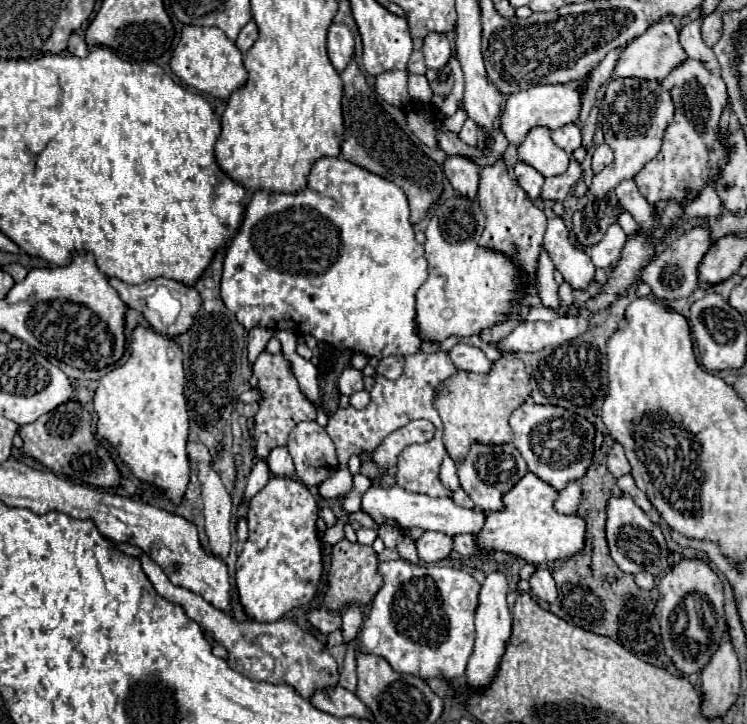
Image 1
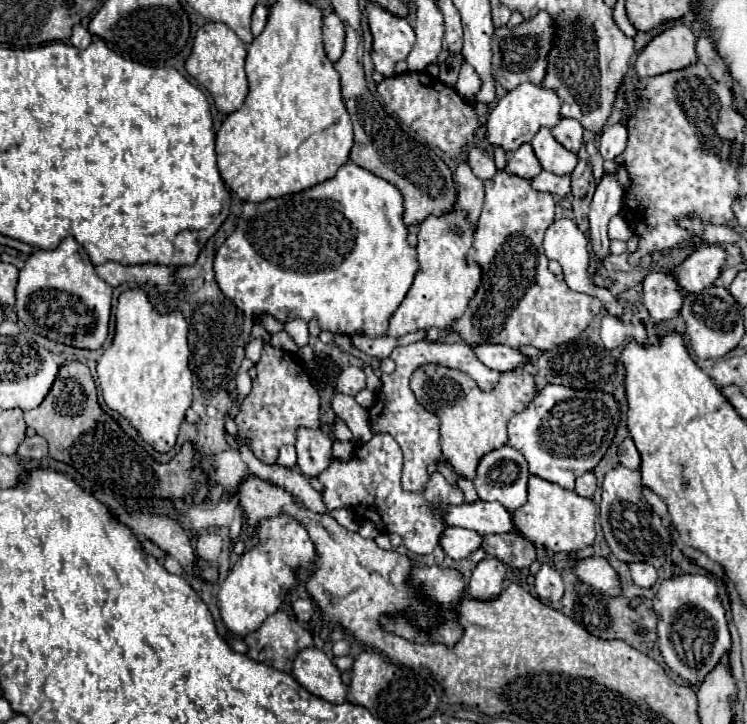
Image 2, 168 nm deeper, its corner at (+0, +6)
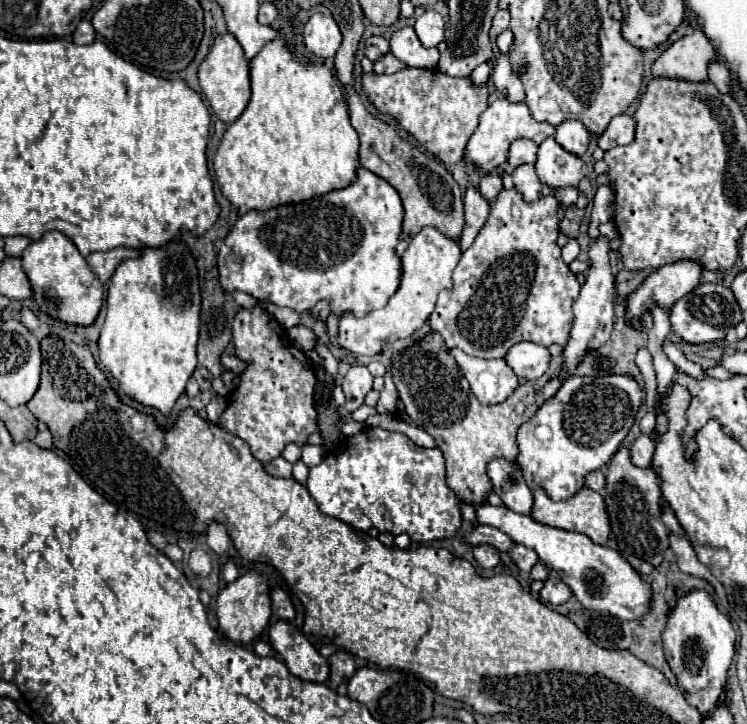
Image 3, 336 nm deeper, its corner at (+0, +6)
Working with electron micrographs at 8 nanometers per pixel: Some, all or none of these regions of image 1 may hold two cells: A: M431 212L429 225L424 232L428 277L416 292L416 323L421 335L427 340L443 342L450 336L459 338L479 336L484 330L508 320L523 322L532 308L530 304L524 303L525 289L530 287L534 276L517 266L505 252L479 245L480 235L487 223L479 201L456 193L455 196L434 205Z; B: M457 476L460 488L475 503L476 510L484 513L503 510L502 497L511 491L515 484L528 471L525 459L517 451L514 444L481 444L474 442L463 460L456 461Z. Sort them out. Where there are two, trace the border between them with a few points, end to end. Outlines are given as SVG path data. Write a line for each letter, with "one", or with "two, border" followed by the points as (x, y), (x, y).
A: one
B: one

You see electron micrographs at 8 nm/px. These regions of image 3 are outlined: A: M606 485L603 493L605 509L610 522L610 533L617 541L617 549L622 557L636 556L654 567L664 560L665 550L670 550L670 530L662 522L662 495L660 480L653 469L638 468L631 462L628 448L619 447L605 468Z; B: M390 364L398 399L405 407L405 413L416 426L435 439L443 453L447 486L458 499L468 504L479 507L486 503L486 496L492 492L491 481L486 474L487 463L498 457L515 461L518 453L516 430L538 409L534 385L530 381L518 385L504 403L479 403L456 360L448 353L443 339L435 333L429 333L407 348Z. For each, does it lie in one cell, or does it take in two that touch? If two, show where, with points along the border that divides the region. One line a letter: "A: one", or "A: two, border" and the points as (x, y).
A: one
B: one

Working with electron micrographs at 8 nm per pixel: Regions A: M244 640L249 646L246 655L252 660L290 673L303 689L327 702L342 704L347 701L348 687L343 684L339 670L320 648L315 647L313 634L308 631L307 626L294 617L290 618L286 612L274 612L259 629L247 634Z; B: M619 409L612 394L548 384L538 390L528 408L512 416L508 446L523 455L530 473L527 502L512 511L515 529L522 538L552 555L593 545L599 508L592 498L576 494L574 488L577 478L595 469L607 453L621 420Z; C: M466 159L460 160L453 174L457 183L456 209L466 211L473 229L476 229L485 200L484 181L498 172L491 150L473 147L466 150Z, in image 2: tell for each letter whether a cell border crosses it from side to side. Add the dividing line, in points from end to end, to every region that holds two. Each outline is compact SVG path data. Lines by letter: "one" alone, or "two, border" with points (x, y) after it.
A: two, border (314, 646), (307, 646), (294, 656), (290, 673)
B: two, border (530, 475), (537, 475), (573, 490)
C: two, border (466, 159), (470, 169), (480, 179), (484, 180)

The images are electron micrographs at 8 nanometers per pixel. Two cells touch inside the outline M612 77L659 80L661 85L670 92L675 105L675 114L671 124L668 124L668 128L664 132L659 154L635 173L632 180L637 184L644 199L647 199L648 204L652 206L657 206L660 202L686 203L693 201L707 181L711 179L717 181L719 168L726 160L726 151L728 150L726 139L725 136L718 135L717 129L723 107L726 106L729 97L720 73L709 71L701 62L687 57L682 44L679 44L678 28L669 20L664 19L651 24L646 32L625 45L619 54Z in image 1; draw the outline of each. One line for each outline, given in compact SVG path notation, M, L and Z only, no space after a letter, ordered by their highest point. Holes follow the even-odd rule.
M659 20L651 24L646 32L630 40L619 54L612 77L640 78L646 80L663 80L673 68L687 59L682 44L678 40L678 28L669 20Z
M688 57L660 81L661 85L671 94L675 105L674 118L664 132L659 154L647 162L632 178L644 199L647 199L648 204L657 206L660 202L686 203L693 201L707 181L711 179L717 181L719 168L725 162L728 150L725 136L720 136L717 133L723 107L726 106L726 101L729 98L725 82L721 78L719 72L709 71L701 62Z

